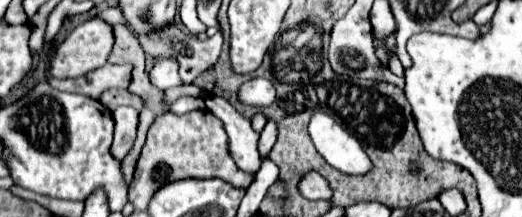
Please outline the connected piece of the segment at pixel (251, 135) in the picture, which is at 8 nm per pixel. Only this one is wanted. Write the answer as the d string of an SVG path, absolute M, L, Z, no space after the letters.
M206 96L206 108L222 120L234 162L246 172L256 172L262 162L262 156L258 154L260 132L252 130L250 118L246 118L226 98L220 96Z

